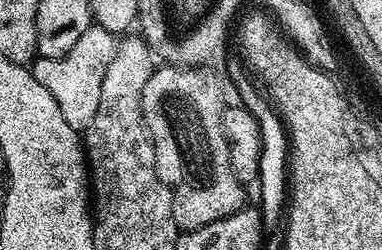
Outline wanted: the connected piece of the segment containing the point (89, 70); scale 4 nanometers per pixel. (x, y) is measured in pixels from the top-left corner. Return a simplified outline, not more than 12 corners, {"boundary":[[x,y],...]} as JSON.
{"boundary":[[91,25],[64,57],[39,57],[33,79],[85,132],[119,40]]}

